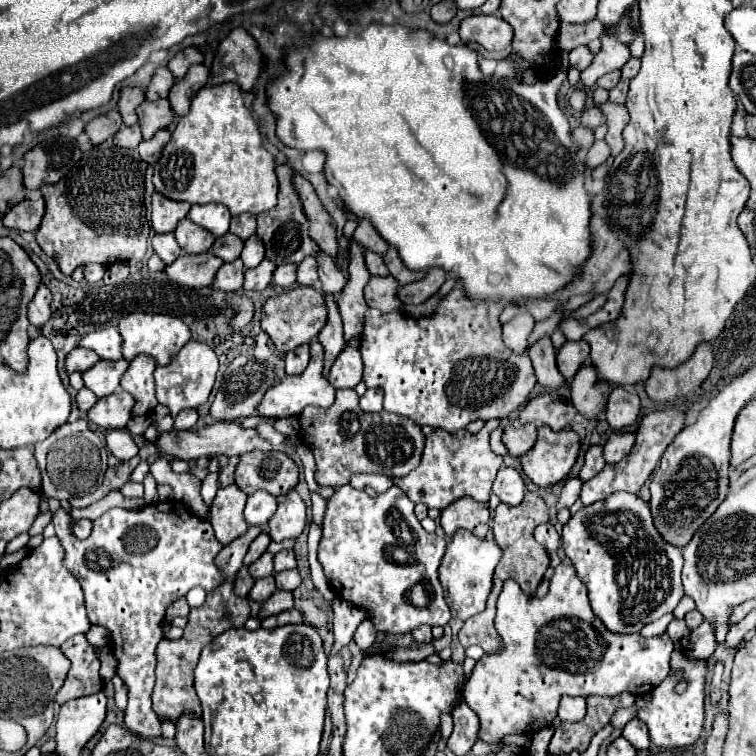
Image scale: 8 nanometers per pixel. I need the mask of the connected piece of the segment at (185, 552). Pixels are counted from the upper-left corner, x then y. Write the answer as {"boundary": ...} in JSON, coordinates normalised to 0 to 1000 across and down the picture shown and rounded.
{"boundary":[[[65,661],[70,677],[70,696],[83,728],[86,738],[83,746],[99,765],[104,767],[112,783],[112,804],[115,817],[120,825],[136,828],[144,833],[149,844],[149,865],[155,870],[155,892],[163,897],[165,907],[171,910],[171,931],[165,937],[165,960],[187,974],[187,976],[213,976],[213,955],[200,934],[200,915],[205,907],[205,881],[208,881],[208,852],[217,843],[214,833],[216,812],[218,807],[239,788],[245,788],[253,778],[266,775],[274,786],[295,770],[295,757],[284,749],[284,735],[295,725],[292,717],[282,709],[282,698],[276,688],[266,688],[255,683],[239,664],[208,664],[194,667],[184,675],[165,675],[165,672],[147,672],[134,680],[126,690],[120,709],[115,714],[102,714],[91,706],[91,693],[95,684],[81,672],[78,661]]]}

